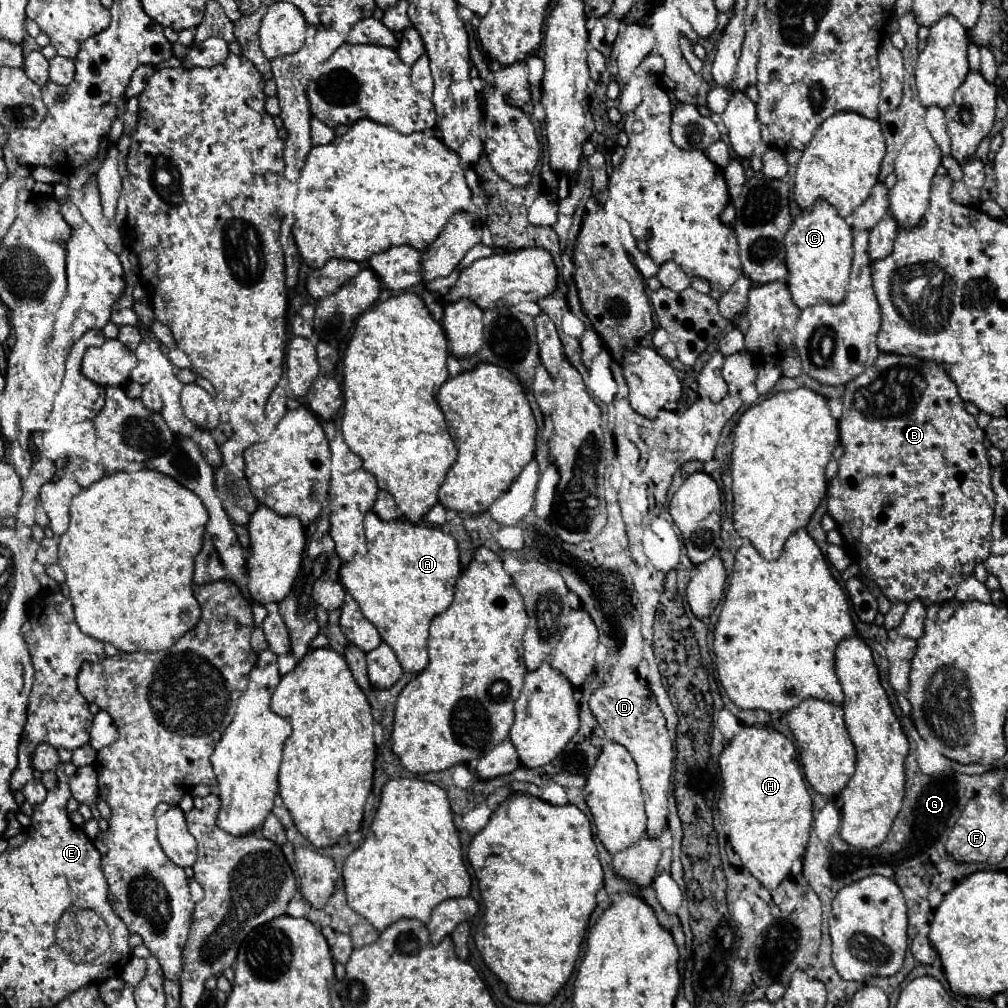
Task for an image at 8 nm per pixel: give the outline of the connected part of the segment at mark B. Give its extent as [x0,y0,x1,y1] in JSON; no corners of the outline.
[827,354,995,606]

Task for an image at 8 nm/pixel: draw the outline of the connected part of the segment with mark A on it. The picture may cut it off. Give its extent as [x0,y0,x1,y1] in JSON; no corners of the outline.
[341,512,459,672]

